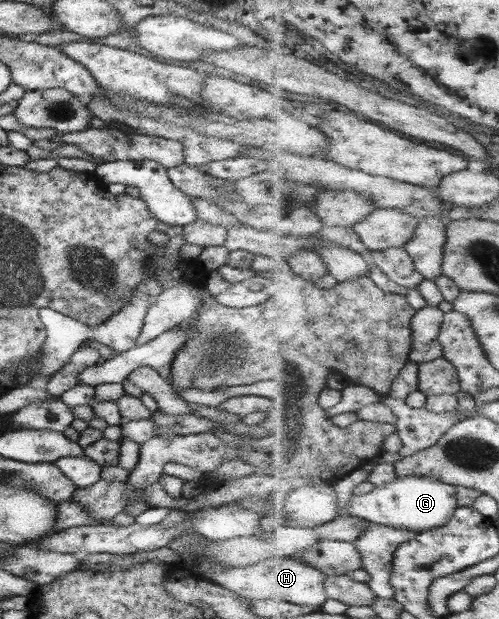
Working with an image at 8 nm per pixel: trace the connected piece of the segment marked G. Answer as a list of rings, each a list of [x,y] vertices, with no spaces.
[[[412,475],[409,478],[397,477],[397,480],[377,486],[373,492],[361,496],[353,493],[347,507],[353,516],[419,533],[447,525],[459,508],[459,499],[457,499],[457,487],[427,476]]]

